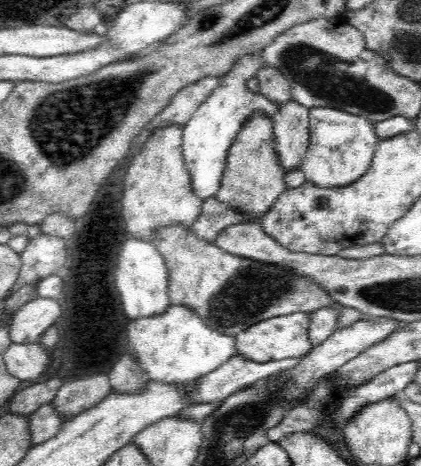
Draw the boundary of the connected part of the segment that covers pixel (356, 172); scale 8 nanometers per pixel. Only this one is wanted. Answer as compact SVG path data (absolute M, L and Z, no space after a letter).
M329 106L309 109L310 144L301 169L306 181L322 188L355 183L370 168L379 143L375 124L369 118Z

